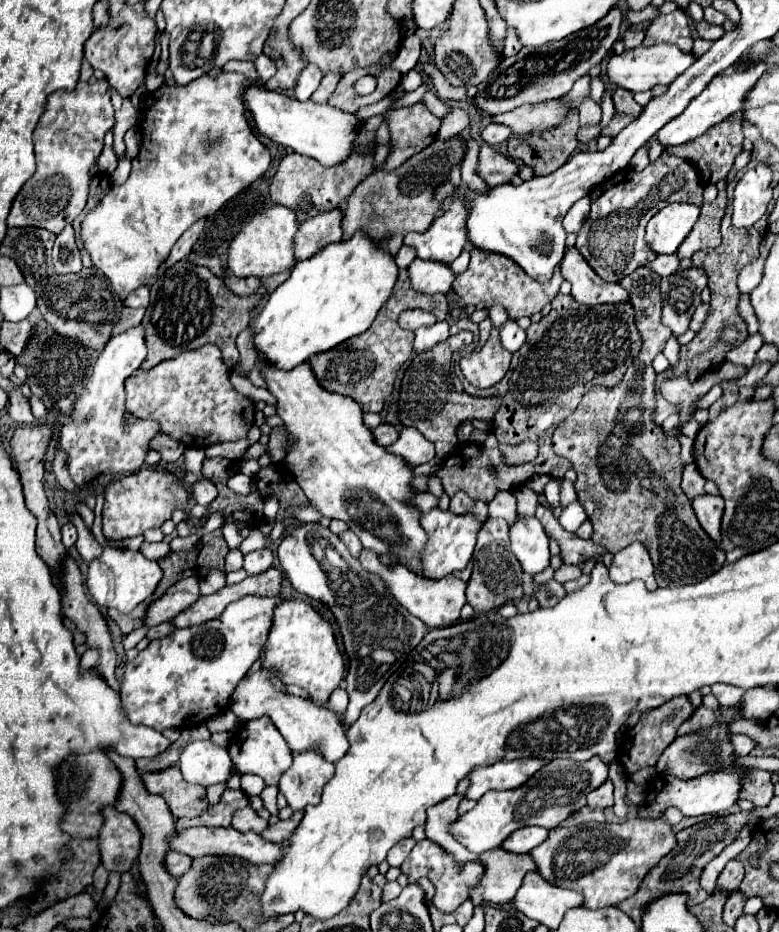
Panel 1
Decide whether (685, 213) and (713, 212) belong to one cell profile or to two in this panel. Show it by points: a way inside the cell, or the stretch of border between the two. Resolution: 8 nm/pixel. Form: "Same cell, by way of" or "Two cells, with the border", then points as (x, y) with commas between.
Two cells, with the border (675, 254), (680, 244), (684, 243), (692, 228), (694, 228), (694, 224), (698, 221), (701, 205)

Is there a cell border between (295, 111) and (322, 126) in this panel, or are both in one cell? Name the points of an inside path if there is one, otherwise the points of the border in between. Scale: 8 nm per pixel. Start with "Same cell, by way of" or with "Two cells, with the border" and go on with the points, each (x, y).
Same cell, by way of (309, 125)

